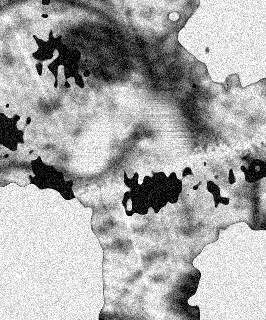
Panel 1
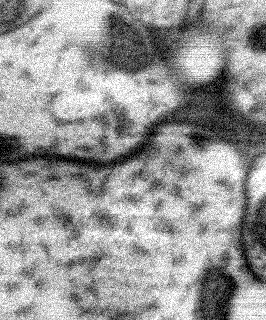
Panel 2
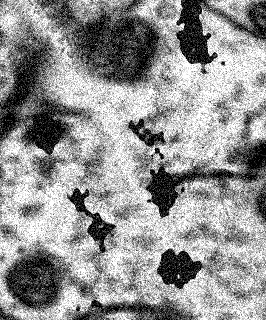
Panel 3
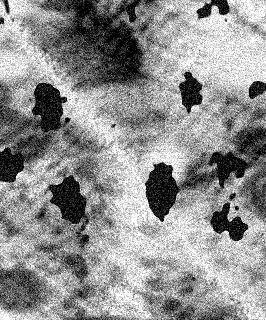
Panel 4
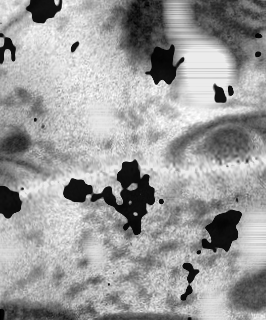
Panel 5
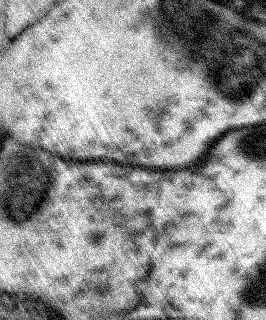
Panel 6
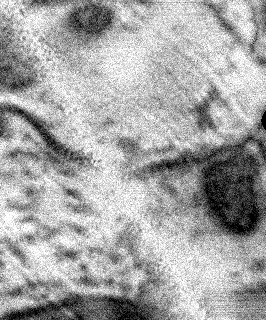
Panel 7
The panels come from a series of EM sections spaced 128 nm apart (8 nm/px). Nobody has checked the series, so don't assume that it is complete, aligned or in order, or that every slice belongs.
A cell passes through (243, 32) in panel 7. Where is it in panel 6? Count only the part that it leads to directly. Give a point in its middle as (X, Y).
(28, 5)

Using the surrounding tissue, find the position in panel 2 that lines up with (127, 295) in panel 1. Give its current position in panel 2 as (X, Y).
(133, 311)

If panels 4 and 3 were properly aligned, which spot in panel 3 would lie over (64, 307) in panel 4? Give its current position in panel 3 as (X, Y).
(72, 296)

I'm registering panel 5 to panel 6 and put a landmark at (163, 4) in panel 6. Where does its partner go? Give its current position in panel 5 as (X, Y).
(146, 1)

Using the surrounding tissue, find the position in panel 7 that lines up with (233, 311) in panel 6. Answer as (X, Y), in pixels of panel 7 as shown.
(25, 299)

